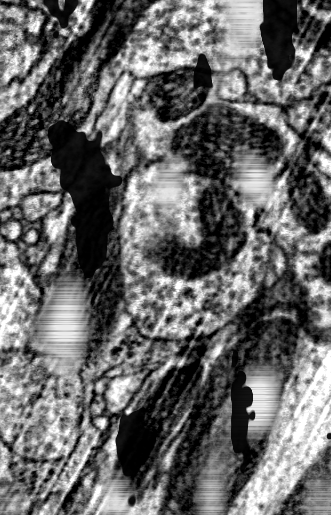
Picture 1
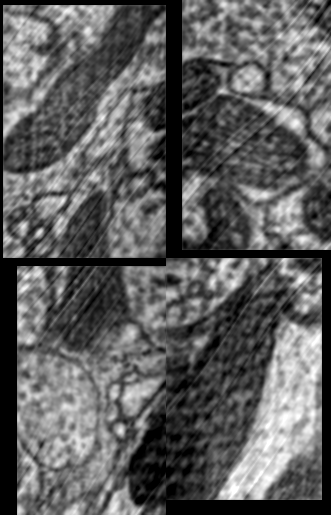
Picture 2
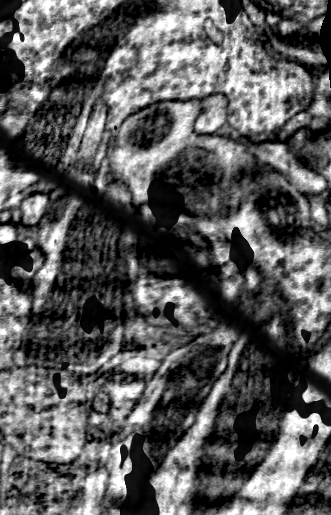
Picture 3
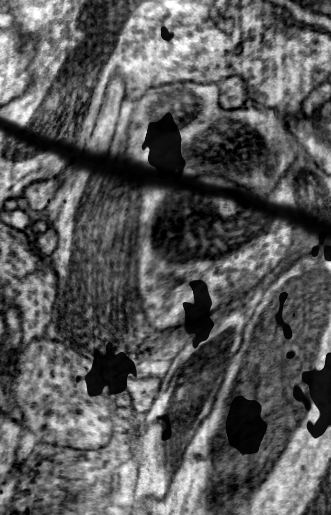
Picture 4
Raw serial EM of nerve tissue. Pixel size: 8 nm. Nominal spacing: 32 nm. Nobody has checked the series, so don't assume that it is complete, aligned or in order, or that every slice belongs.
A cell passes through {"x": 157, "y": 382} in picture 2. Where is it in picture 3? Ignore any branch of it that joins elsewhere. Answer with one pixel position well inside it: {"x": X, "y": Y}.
{"x": 125, "y": 394}

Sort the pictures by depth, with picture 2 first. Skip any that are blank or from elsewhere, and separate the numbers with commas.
2, 1, 4, 3

